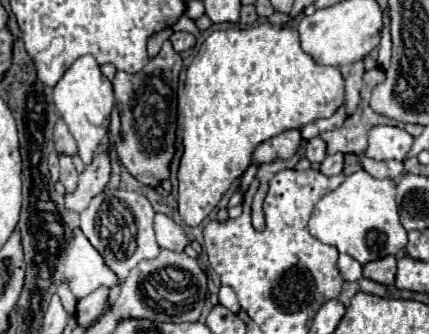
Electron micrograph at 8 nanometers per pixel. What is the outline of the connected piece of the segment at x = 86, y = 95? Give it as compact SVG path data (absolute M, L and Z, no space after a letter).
M89 54L81 56L67 68L67 72L61 76L61 80L53 88L53 102L55 102L59 116L69 126L69 132L77 140L81 160L85 164L91 164L99 142L109 132L109 116L111 116L111 108L115 104L113 86L103 76L103 72L93 56L89 56Z

